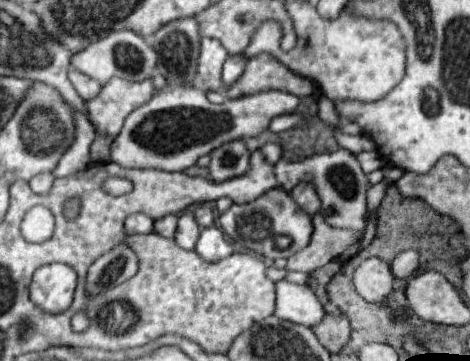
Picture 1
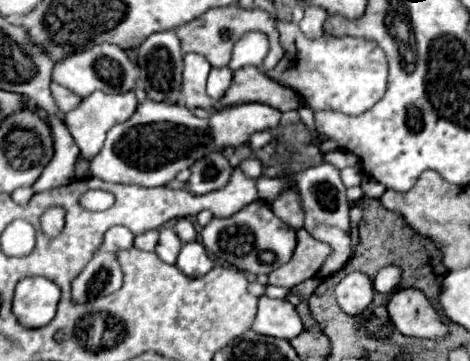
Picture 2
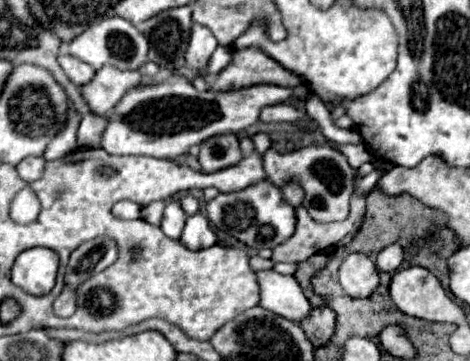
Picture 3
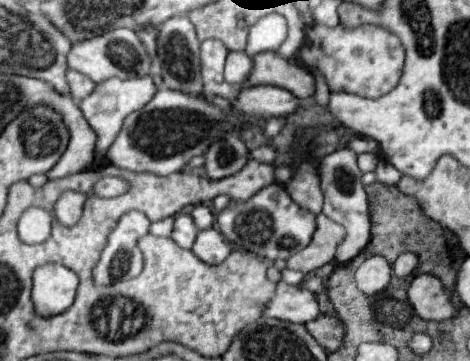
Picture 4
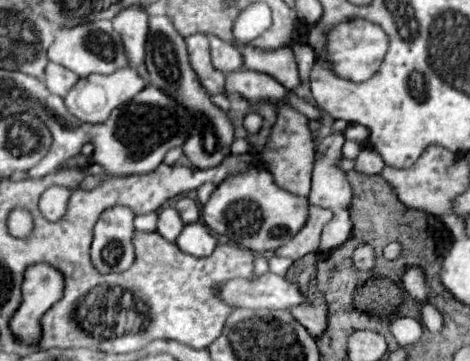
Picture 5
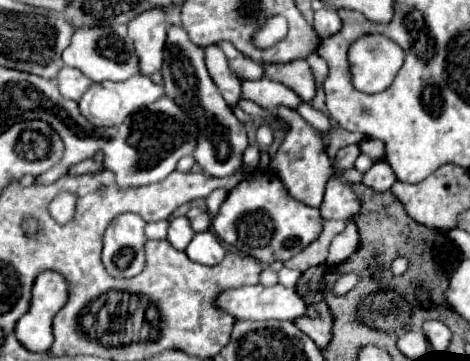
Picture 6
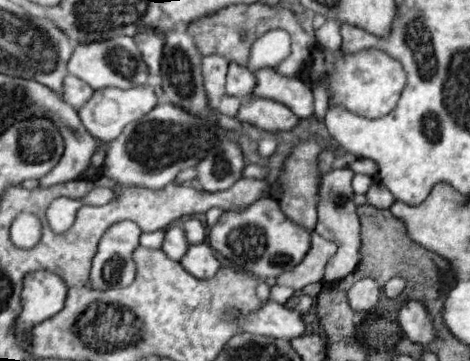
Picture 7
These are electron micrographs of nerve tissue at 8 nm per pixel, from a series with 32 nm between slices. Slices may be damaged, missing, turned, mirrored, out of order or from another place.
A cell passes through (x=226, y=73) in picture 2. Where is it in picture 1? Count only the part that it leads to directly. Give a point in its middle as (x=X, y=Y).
(x=235, y=65)

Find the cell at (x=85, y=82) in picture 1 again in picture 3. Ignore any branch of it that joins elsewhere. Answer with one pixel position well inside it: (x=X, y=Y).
(x=79, y=72)

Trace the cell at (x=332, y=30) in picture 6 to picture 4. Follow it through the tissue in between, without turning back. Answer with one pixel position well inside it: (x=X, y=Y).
(x=327, y=13)

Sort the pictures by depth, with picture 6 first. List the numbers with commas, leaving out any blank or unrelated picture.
6, 5, 7, 4, 2, 1, 3

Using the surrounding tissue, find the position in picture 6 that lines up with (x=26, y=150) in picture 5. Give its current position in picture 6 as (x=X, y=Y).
(x=39, y=154)

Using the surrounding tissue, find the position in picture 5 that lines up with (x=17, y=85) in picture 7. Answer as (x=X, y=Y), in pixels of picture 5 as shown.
(x=2, y=78)

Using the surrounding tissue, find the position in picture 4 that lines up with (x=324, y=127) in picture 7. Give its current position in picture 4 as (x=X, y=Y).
(x=325, y=108)

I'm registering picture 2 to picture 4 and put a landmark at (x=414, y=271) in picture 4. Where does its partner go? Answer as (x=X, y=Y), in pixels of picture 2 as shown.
(x=396, y=287)

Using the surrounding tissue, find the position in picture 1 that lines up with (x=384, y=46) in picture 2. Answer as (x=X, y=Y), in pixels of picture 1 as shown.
(x=401, y=30)

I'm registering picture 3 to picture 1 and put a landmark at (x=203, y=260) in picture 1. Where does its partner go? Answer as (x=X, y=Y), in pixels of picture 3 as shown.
(x=188, y=248)

